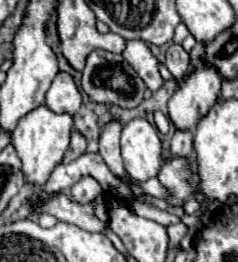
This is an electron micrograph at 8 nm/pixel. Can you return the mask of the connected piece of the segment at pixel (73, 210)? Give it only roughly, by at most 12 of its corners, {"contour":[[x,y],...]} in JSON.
{"contour":[[68,192],[38,204],[62,222],[88,232],[104,232],[106,224],[94,216],[92,204],[70,200]]}

